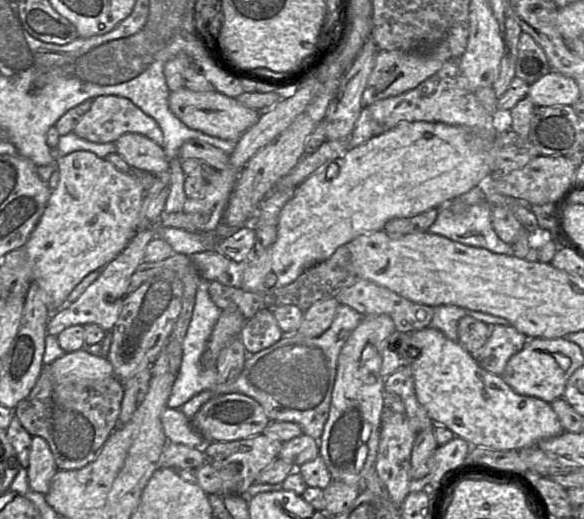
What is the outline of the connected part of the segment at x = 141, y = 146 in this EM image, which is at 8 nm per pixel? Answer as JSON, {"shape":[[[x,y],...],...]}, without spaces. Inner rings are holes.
{"shape":[[[124,133],[114,141],[116,153],[130,167],[152,173],[169,185],[170,160],[163,148],[147,136],[139,133]]]}

